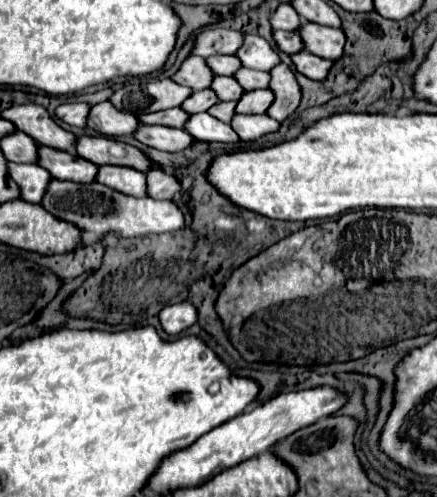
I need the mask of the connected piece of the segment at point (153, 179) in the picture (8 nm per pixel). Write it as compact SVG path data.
M158 168L146 172L146 192L154 200L172 200L172 196L180 194L180 182L168 172L160 172Z

